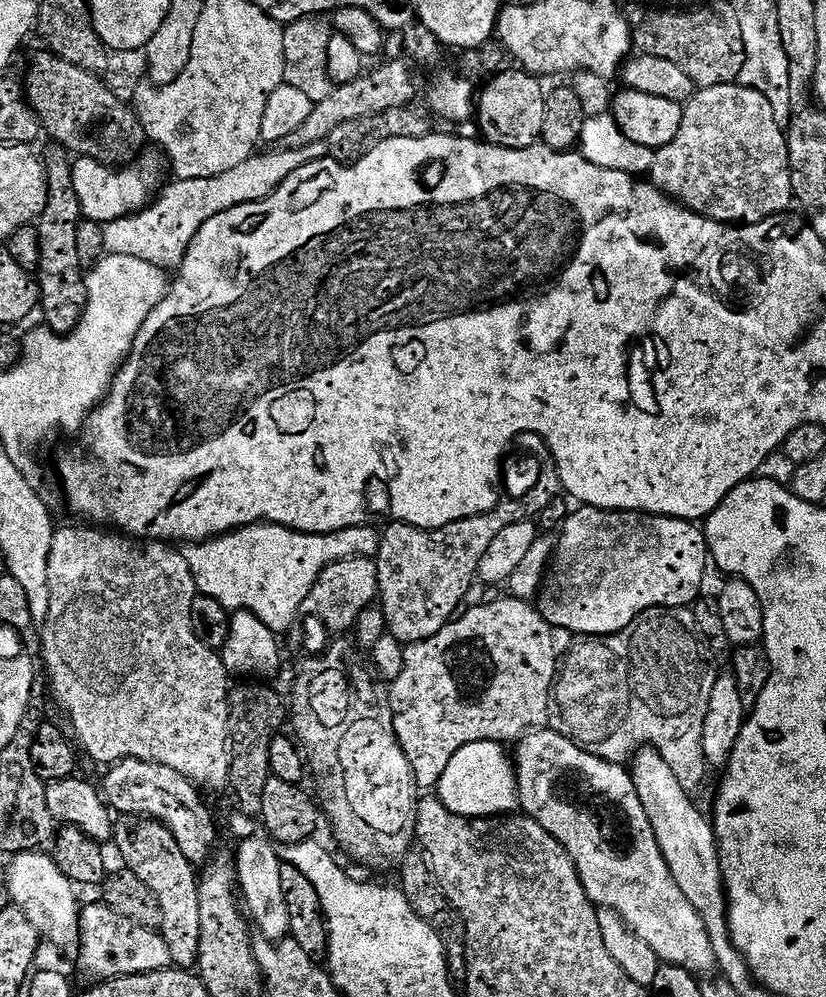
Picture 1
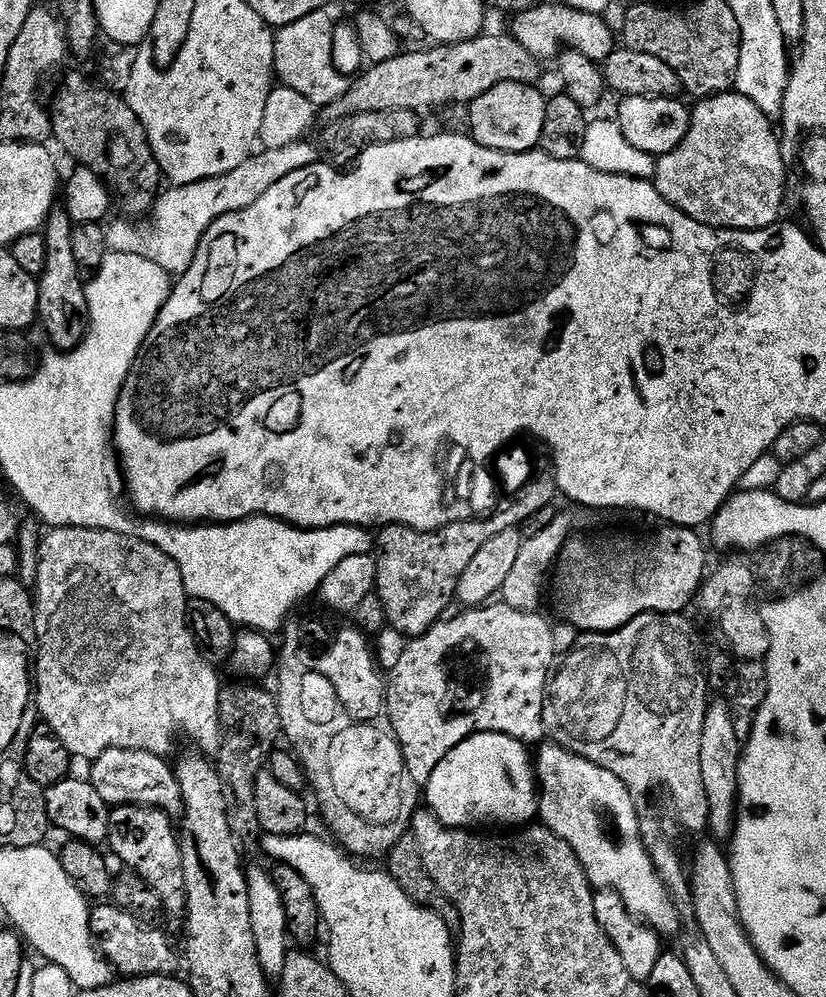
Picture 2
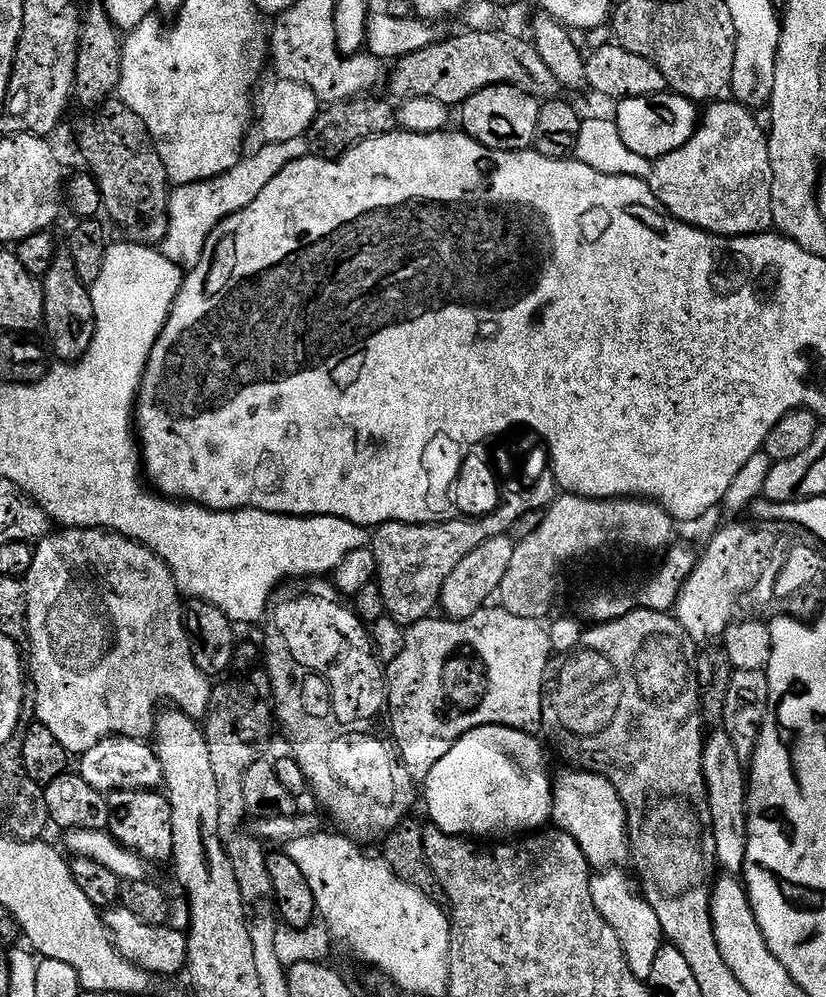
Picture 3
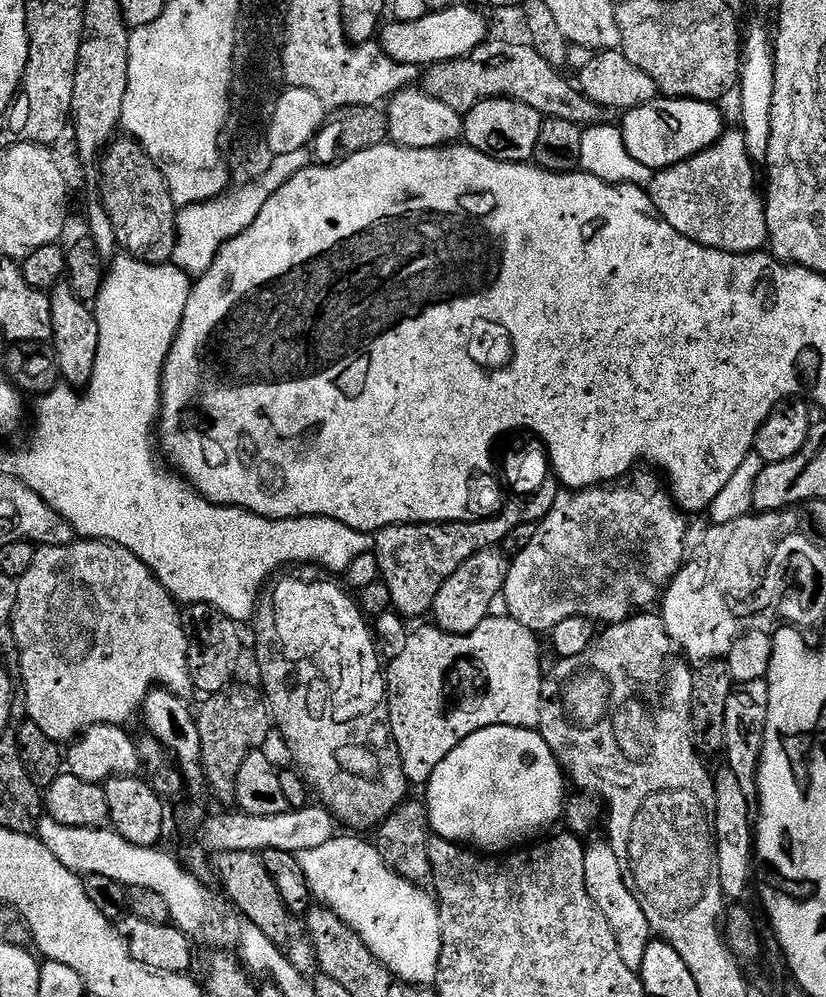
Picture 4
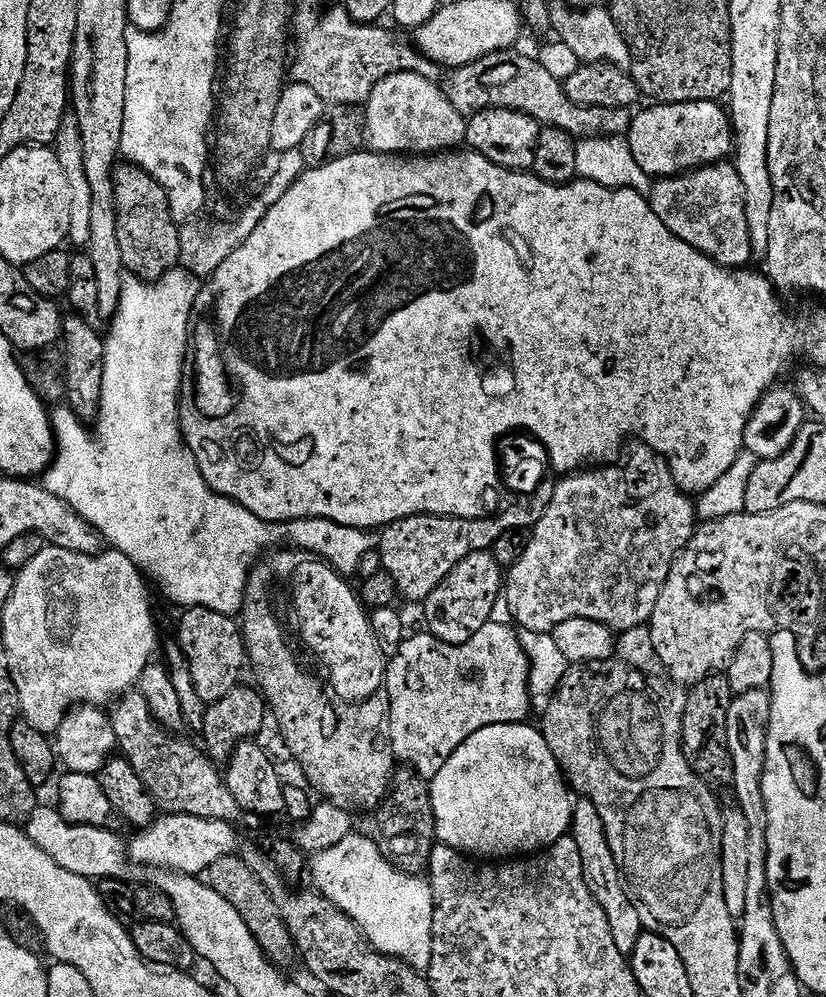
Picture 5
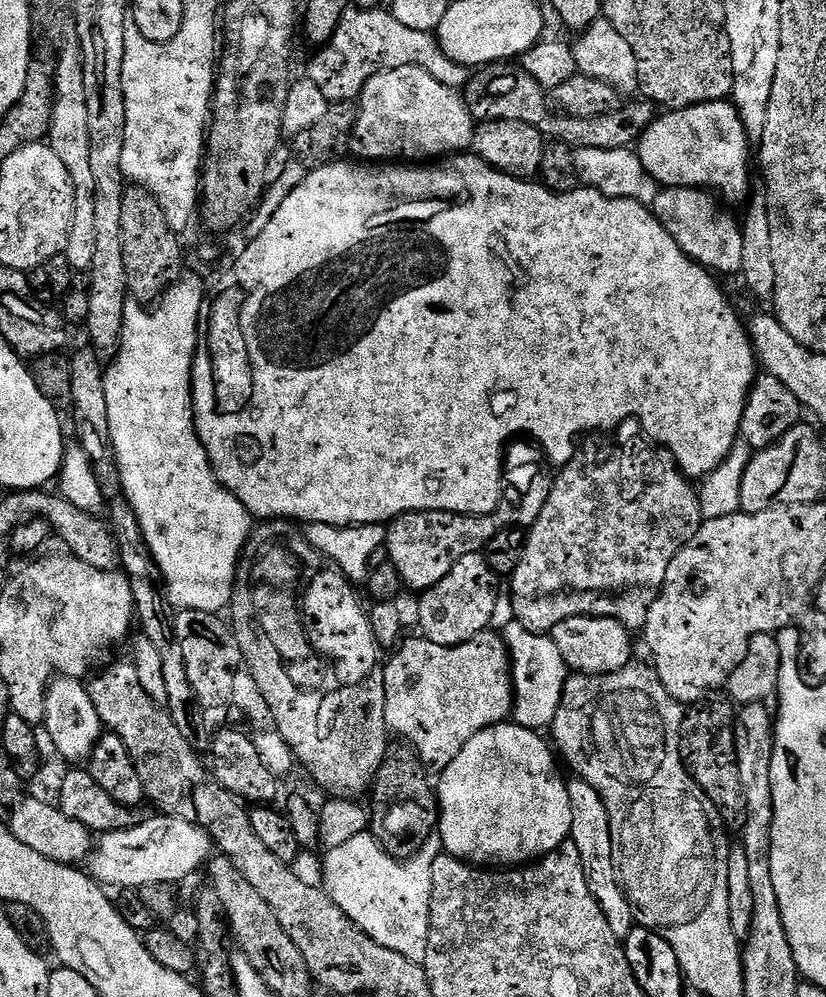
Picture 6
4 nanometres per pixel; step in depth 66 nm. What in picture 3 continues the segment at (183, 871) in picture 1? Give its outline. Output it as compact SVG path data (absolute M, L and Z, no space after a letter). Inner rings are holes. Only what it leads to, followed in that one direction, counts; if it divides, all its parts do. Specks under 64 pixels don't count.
M128 790L108 796L108 827L106 831L123 848L133 852L139 860L167 865L174 850L172 807L163 791Z

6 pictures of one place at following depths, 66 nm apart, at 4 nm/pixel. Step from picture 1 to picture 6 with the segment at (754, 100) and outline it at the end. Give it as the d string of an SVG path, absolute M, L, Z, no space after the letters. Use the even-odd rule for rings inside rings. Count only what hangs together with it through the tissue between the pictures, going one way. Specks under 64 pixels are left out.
M665 188L656 193L650 205L652 213L666 226L666 234L682 246L691 260L698 261L703 268L713 273L739 273L742 266L742 224L728 212L720 209L711 191L702 188Z

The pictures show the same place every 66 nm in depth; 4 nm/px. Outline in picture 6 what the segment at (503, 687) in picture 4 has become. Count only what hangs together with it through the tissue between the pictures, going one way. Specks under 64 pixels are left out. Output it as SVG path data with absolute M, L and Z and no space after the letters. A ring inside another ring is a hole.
M499 631L479 632L470 642L455 644L453 648L438 646L434 642L417 638L405 639L391 653L392 661L384 664L384 685L386 686L386 722L389 733L401 736L420 755L424 767L433 773L444 771L454 758L482 730L503 724L514 712L514 689L512 666L508 645Z

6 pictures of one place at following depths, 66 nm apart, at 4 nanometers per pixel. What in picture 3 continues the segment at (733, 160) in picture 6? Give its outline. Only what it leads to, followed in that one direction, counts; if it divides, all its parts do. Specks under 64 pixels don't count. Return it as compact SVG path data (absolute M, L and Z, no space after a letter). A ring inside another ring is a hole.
M661 94L630 98L619 101L615 108L614 119L618 134L622 134L622 142L626 142L626 146L630 146L634 154L642 154L642 158L653 162L686 146L698 127L697 105L684 96Z

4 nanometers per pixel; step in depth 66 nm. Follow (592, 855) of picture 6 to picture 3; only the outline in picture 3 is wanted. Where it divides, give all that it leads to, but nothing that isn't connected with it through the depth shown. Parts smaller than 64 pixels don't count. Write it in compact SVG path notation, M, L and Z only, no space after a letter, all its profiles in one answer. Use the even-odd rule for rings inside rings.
M613 866L593 875L590 882L590 898L594 898L594 910L602 914L606 926L618 934L618 942L622 942L622 954L626 958L626 966L630 966L630 974L634 974L636 980L650 981L650 973L654 970L654 961L658 950L665 946L662 924L658 922L658 916L654 910L644 901L643 895L638 894L637 889L628 882L620 873L619 867Z

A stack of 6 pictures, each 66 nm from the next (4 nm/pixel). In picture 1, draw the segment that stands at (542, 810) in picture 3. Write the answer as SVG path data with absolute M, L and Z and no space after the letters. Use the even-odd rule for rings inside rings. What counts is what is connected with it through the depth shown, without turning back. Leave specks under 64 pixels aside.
M494 740L470 742L470 746L462 746L454 758L450 758L450 766L446 766L438 785L438 799L444 803L446 810L471 820L503 818L515 813L520 808L520 787L516 785L516 765L503 743Z

